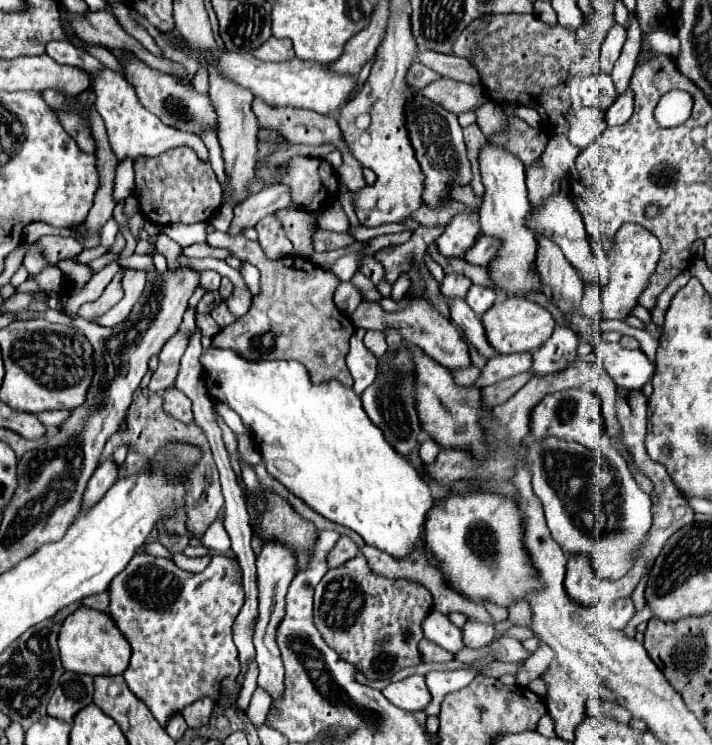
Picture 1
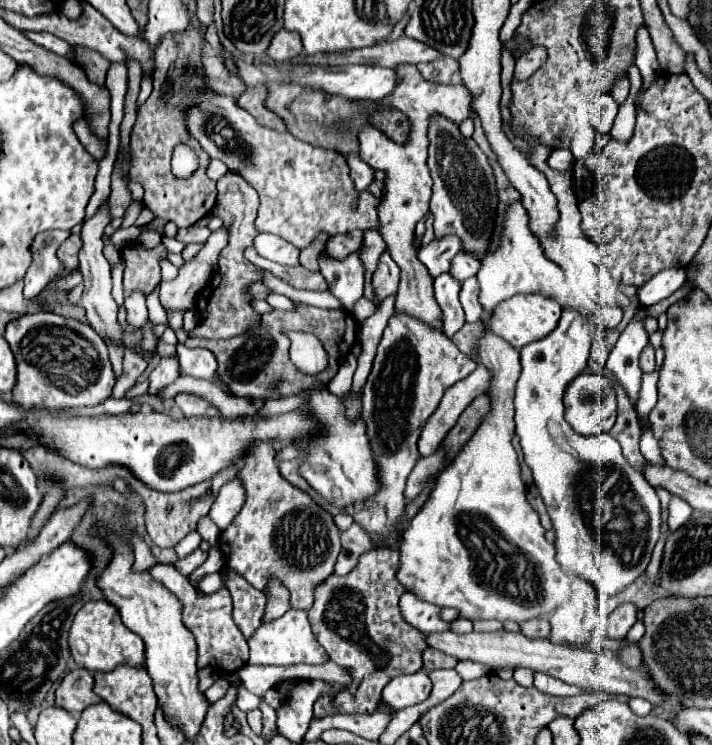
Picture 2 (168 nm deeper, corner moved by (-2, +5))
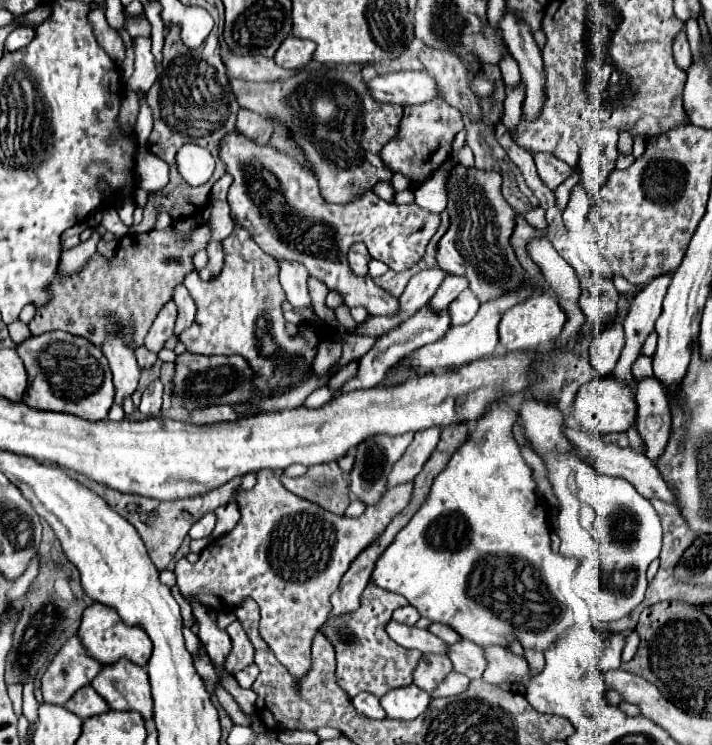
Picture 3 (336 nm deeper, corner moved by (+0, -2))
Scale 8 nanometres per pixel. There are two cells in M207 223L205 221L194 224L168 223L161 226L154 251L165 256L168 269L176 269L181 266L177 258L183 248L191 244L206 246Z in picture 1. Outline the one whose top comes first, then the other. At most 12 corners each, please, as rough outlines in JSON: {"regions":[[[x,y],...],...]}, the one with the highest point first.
{"regions":[[[205,221],[161,226],[182,249],[191,244],[206,246]],[[161,233],[154,251],[165,256],[168,269],[179,268],[182,251],[174,239]]]}

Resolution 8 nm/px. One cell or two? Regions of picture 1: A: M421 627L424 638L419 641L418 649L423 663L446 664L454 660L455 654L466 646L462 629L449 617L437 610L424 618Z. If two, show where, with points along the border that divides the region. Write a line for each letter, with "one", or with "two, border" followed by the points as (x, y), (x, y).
A: two, border (424, 638), (436, 642), (454, 654)

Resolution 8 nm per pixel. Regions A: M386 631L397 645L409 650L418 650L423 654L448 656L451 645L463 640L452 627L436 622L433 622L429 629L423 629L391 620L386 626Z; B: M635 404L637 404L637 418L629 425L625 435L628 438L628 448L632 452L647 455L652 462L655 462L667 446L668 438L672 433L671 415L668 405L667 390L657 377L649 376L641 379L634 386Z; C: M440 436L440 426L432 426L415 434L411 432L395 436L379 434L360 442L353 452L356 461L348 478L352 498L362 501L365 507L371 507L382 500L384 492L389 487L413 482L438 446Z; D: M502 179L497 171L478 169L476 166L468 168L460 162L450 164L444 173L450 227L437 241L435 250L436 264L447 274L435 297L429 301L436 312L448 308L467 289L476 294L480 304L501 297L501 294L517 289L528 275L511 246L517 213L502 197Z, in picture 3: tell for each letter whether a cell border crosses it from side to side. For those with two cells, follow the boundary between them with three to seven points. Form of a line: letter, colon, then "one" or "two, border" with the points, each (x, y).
A: two, border (428, 630), (439, 636), (450, 645)
B: two, border (636, 419), (637, 432), (643, 439), (647, 454)
C: two, border (415, 434), (403, 454), (391, 468), (387, 477), (388, 487)
D: two, border (447, 274), (463, 274), (467, 278), (468, 288)

